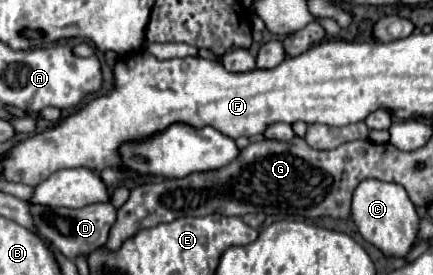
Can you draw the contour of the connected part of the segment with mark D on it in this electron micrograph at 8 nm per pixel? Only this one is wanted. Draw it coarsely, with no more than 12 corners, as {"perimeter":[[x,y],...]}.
{"perimeter":[[109,202],[31,206],[39,234],[67,258],[107,242]]}

